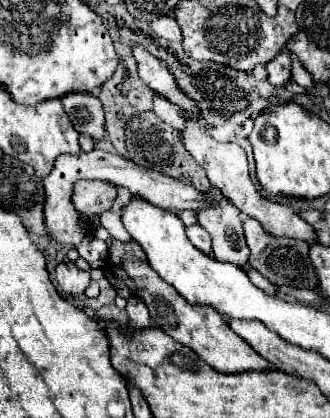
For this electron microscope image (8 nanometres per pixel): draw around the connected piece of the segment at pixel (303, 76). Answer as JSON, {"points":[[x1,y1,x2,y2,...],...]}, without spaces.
{"points":[[288,52,288,56,290,56,290,60,292,60,292,80,296,80,296,82,298,82,300,86,304,86,304,88,312,88,312,86,314,86,312,76,310,76,308,70,298,62,296,54]]}

